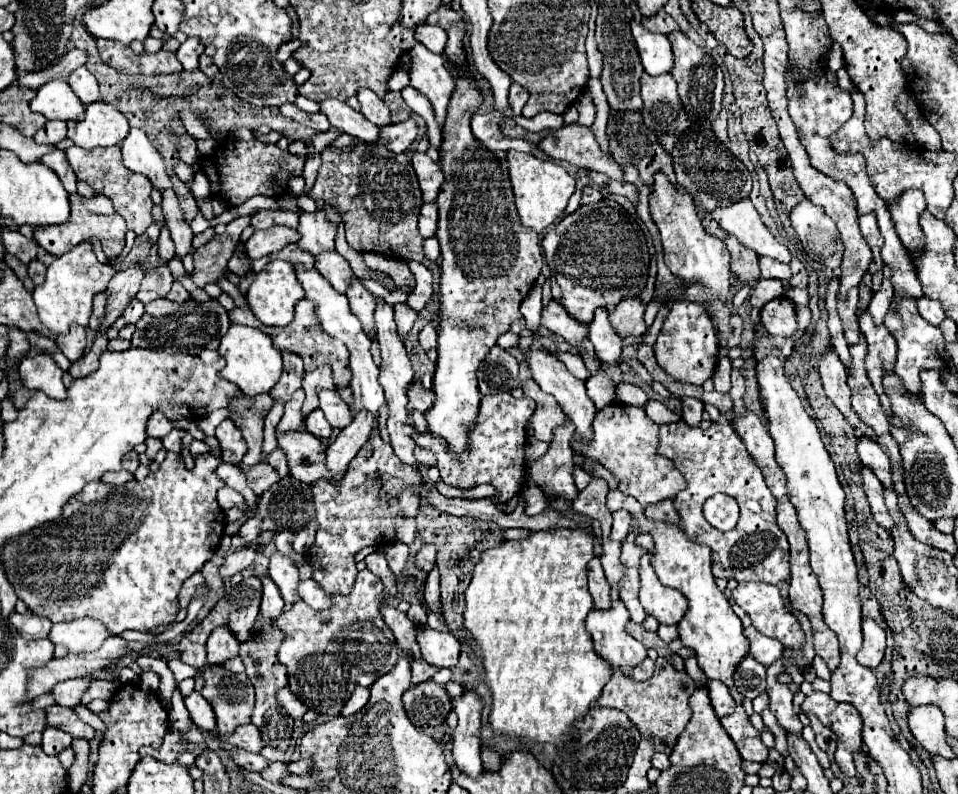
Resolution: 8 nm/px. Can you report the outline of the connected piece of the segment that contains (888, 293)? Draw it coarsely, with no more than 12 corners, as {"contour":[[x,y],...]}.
{"contour":[[883,268],[883,286],[873,294],[867,312],[877,326],[883,324],[891,300],[889,268]]}

